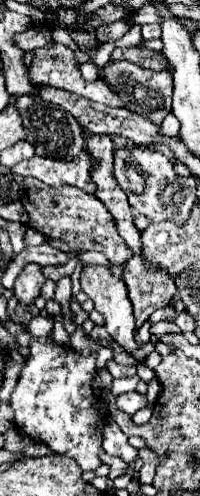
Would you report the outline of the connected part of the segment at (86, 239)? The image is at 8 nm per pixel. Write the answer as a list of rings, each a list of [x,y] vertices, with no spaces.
[[[31,176],[24,178],[21,189],[24,189],[28,197],[24,201],[24,207],[30,215],[28,223],[38,231],[42,231],[44,235],[48,235],[52,247],[58,247],[66,253],[100,251],[108,257],[112,265],[124,265],[130,259],[130,251],[124,239],[120,239],[120,235],[116,233],[112,215],[94,195],[88,195],[78,187],[70,185],[55,189]]]

